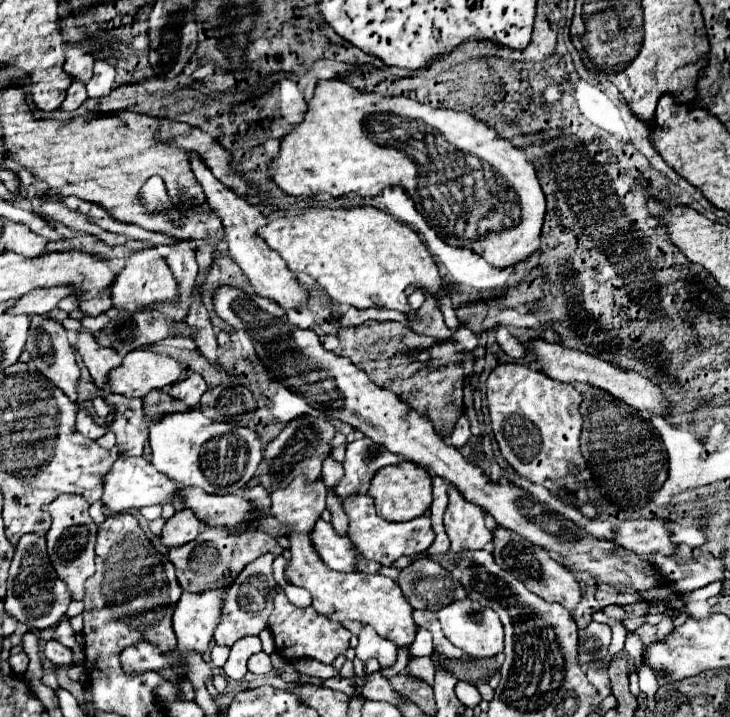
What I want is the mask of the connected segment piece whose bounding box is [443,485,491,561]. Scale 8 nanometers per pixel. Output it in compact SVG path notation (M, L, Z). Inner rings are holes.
M449 485L449 505L445 509L443 523L451 539L451 561L455 561L463 549L483 549L491 543L491 531L485 527L483 509L465 501L453 485Z

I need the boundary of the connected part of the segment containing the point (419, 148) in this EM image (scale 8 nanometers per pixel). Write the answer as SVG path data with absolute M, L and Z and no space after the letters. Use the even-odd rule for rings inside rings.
M329 79L315 85L303 121L281 139L279 153L273 157L269 167L273 169L273 181L277 187L293 197L313 197L321 193L341 197L349 191L355 191L361 197L371 197L379 195L385 187L401 185L415 201L419 213L427 219L427 223L431 223L429 227L433 227L441 239L457 239L457 243L451 245L479 253L497 269L515 265L539 249L545 195L539 187L535 167L525 159L521 149L465 111L433 109L407 97L361 93L341 79ZM423 165L429 165L429 179L419 179Z

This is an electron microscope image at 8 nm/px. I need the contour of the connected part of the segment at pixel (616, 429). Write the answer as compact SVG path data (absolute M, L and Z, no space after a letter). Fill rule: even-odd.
M571 383L577 391L583 393L583 401L579 411L583 411L583 429L581 437L583 439L583 453L589 457L589 471L591 479L601 491L601 497L605 497L611 505L617 507L617 511L641 511L647 507L647 501L653 499L653 495L661 489L661 485L667 479L667 469L669 469L669 457L663 445L661 435L655 431L649 419L643 419L641 413L627 403L615 399L613 395L607 395L607 391L599 391L599 387L591 385L581 385L581 383Z

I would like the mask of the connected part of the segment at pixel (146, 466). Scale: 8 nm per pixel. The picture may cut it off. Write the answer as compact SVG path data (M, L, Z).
M119 455L119 459L113 463L113 469L105 477L105 491L103 491L103 503L113 511L127 511L127 509L141 509L147 505L163 505L171 501L179 493L179 485L161 475L159 471L153 469L149 461L143 457L127 457Z

